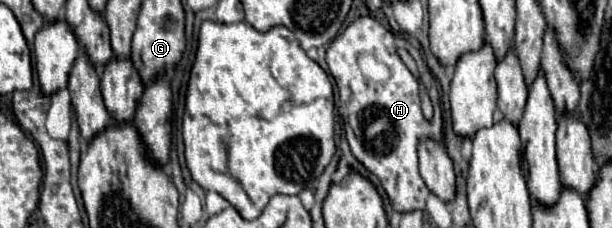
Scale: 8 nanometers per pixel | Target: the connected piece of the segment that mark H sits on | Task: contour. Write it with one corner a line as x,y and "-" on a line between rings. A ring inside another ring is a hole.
362,16
354,20
340,36
332,40
326,50
328,70
334,76
340,92
340,102
346,108
346,138
352,154
380,178
394,210
410,212
424,210
430,190
418,172
416,146
420,138
432,136
442,138
442,118
440,118
440,94
436,80
430,74
422,54
410,46
404,38
394,36
378,20
-
398,48
406,48
418,64
422,82
426,84
432,104
434,118
428,122
420,110
418,82
404,66
398,56
-
364,68
376,68
374,72
364,72

